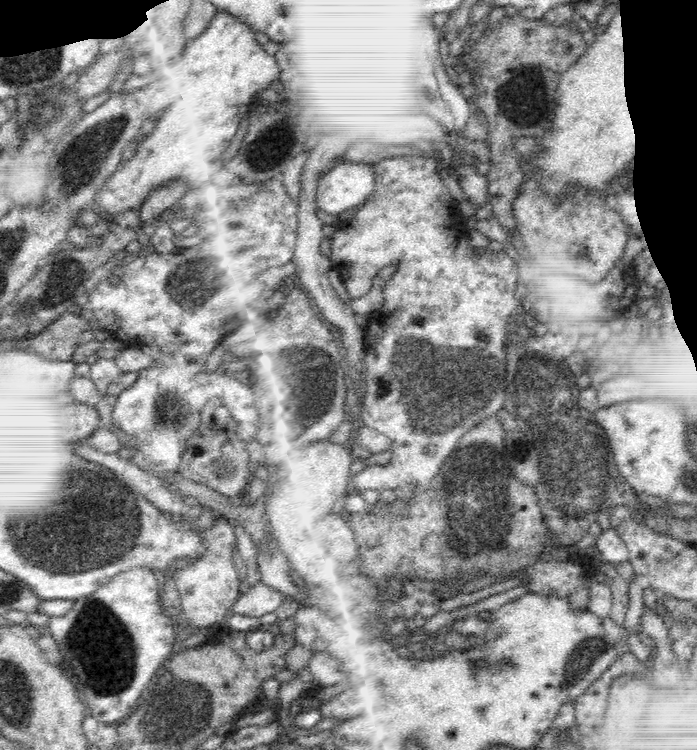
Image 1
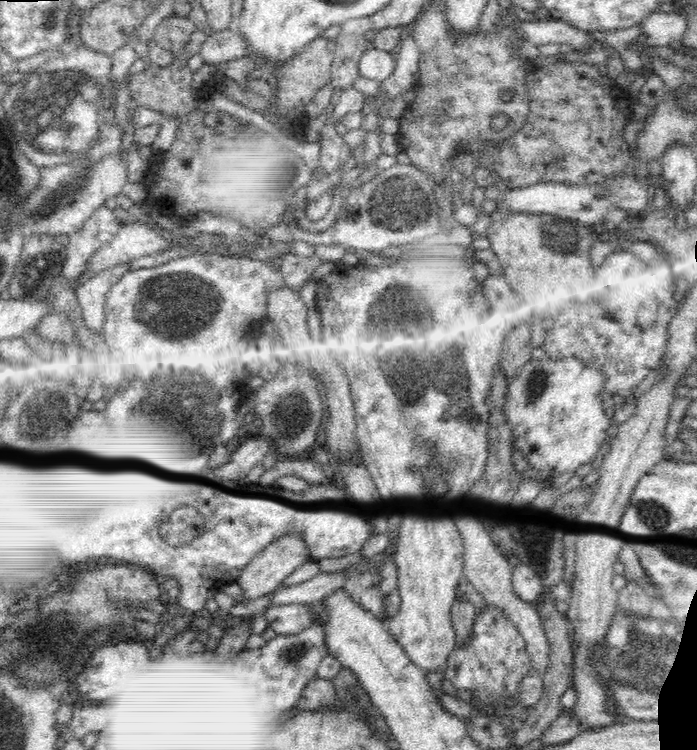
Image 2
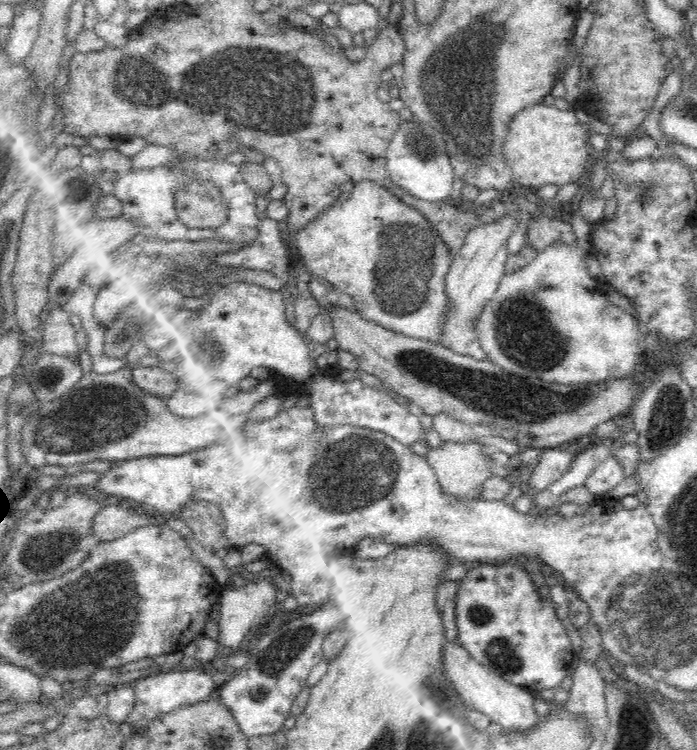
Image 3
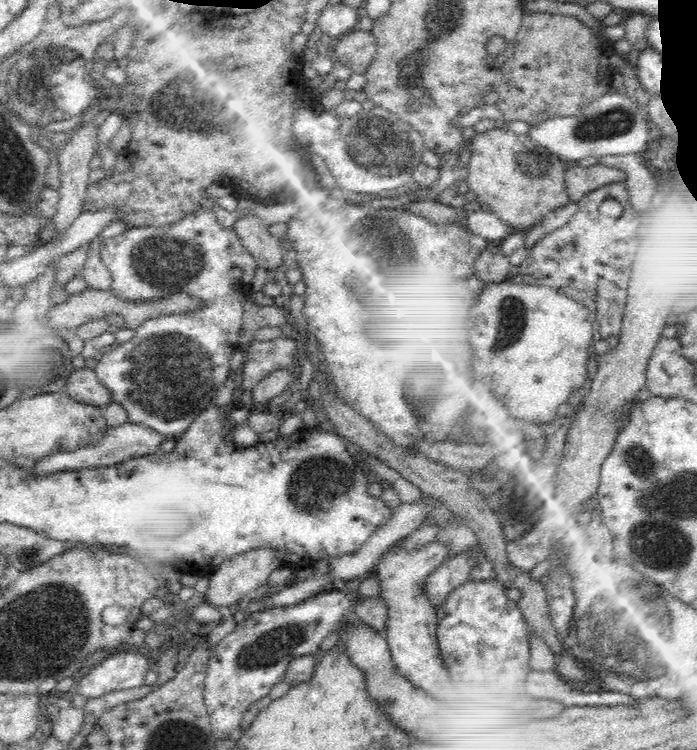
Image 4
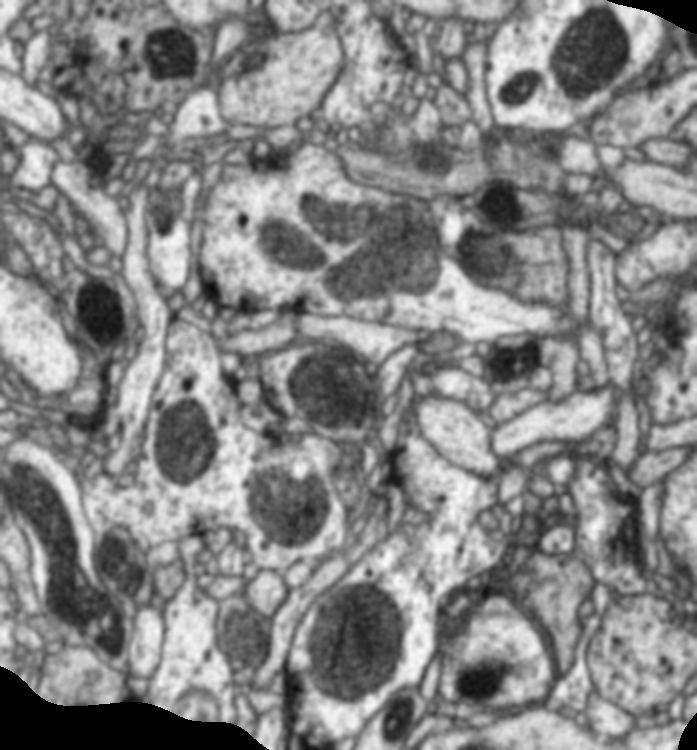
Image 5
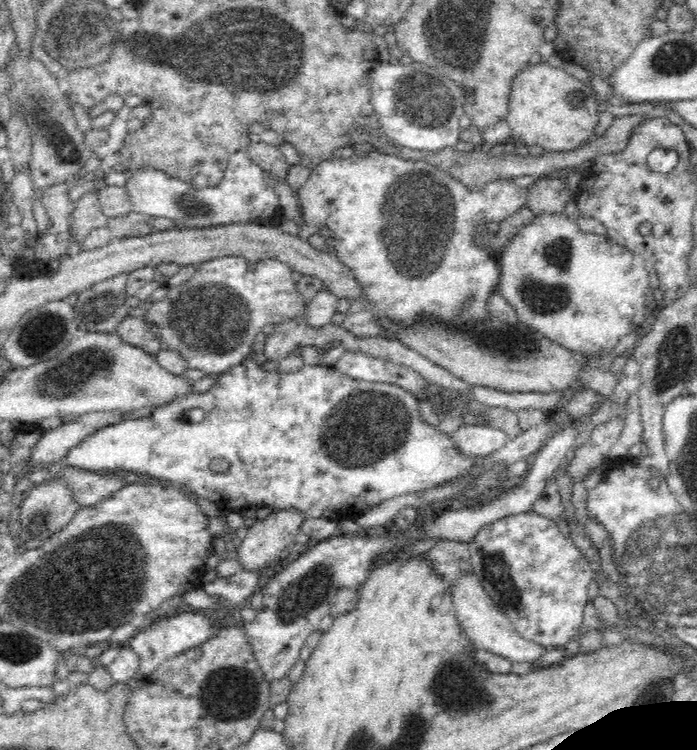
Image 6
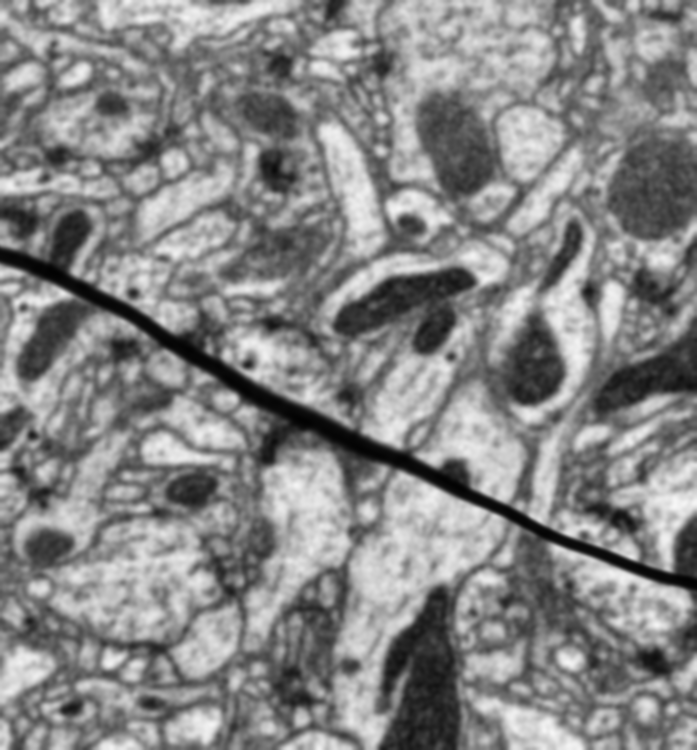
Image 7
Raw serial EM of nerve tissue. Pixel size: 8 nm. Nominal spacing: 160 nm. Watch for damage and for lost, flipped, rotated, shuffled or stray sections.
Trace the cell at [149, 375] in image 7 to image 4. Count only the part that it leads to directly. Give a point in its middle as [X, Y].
[84, 386]

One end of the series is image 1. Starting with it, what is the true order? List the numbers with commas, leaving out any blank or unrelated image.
1, 5, 2, 4, 6, 3, 7

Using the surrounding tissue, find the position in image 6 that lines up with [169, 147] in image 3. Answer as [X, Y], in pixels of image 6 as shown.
[164, 116]

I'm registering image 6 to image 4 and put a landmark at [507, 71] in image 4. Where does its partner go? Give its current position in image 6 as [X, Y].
[554, 18]

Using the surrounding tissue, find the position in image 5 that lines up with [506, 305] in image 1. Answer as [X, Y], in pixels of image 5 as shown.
[345, 160]

